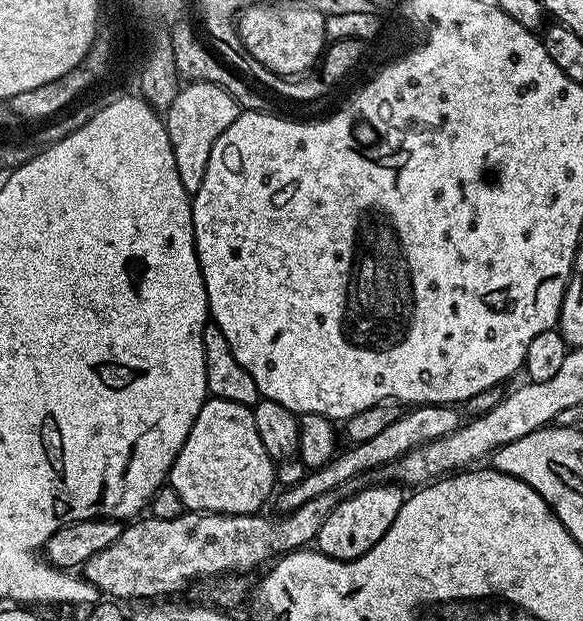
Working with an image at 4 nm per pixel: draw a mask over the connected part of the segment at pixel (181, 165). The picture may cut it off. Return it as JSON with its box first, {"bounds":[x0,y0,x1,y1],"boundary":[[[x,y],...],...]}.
{"bounds":[166,81,241,195],"boundary":[[[201,81],[185,84],[174,103],[170,103],[166,110],[166,124],[170,147],[174,151],[174,167],[178,167],[178,179],[182,179],[182,187],[186,187],[189,195],[196,194],[198,187],[202,187],[202,179],[206,179],[206,163],[210,163],[210,151],[214,151],[218,135],[234,123],[241,111],[240,104],[226,95],[222,87]]]}

